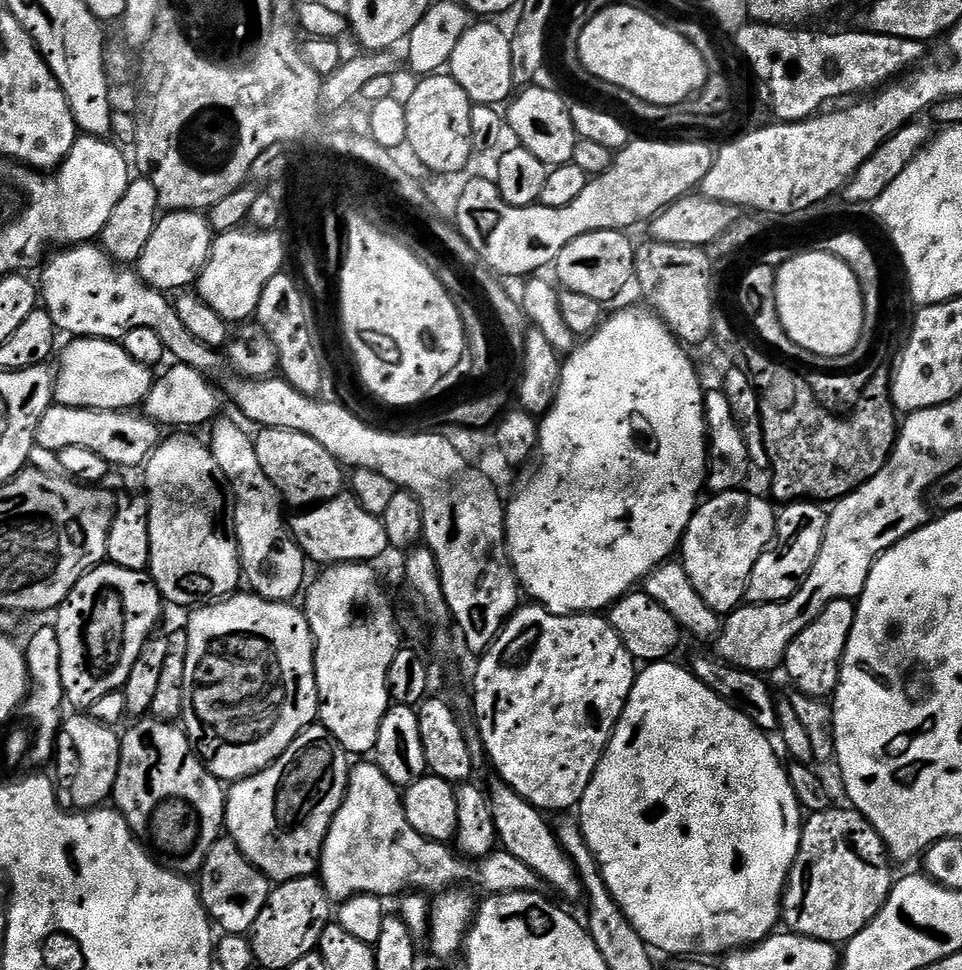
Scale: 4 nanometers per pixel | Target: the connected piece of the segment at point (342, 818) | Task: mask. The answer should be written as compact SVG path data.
M356 762L351 765L348 773L348 789L342 806L326 834L324 849L320 851L318 879L329 897L336 902L343 902L351 896L361 896L362 894L381 898L396 895L399 897L409 890L424 888L429 888L429 890L424 890L432 894L443 894L457 886L468 886L464 884L480 884L481 890L488 896L501 896L515 892L543 893L545 891L544 881L538 878L538 874L534 874L534 870L530 870L530 866L525 866L521 860L514 858L514 854L503 850L493 850L486 856L465 858L448 847L447 843L431 840L418 834L418 830L414 830L414 826L410 826L410 822L406 818L401 789L392 784L390 778L386 778L386 774L382 774L382 770L376 763Z

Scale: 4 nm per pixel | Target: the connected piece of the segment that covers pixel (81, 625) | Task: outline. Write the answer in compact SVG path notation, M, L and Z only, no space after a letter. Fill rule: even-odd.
M105 562L90 569L82 579L74 586L74 590L70 590L68 599L60 605L55 613L56 621L54 627L58 634L58 650L62 650L62 686L64 687L64 698L69 705L73 704L73 709L88 710L91 709L94 702L98 702L98 698L102 698L102 694L110 694L123 689L126 678L130 678L130 670L134 666L138 654L142 654L142 648L146 646L146 642L151 640L154 633L157 631L156 623L160 620L160 604L162 605L162 597L159 590L156 588L156 583L153 582L151 575L147 571L139 572L138 570L126 570L122 566Z

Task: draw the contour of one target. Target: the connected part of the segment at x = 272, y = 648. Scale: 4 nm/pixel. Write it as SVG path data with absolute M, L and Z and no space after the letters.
M233 594L217 603L205 604L191 609L186 625L188 634L188 653L186 654L186 686L184 687L184 714L182 727L188 733L188 741L197 756L203 760L208 772L214 774L222 782L245 780L247 776L266 770L306 729L317 723L320 715L320 695L316 685L316 643L310 630L307 615L295 603L283 600L264 600L255 594L240 596Z

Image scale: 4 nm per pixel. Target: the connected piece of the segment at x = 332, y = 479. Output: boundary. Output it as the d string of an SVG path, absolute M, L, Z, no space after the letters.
M260 428L257 433L254 439L258 460L262 462L262 470L266 470L266 478L270 478L279 490L285 505L293 504L296 510L307 510L334 500L345 491L345 469L336 461L334 454L330 454L330 450L325 450L319 442L314 442L314 438L298 434L298 430L277 428Z

